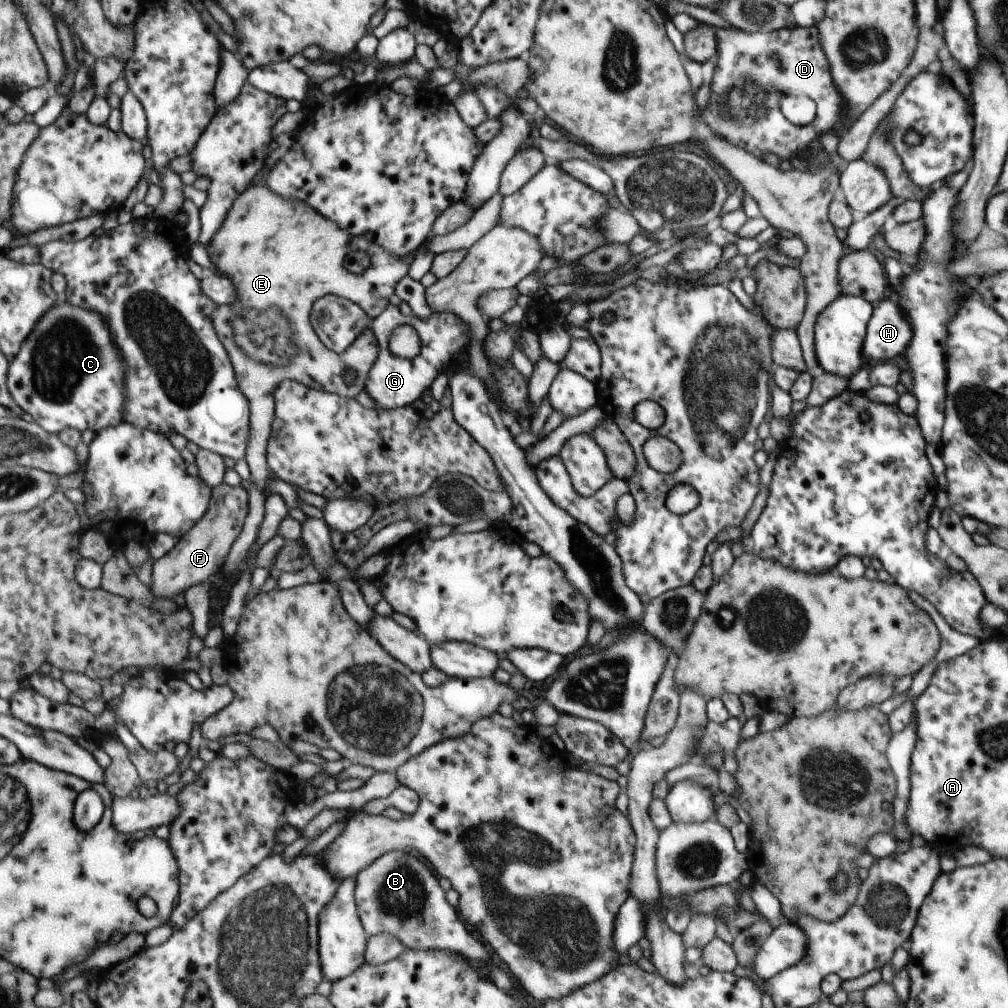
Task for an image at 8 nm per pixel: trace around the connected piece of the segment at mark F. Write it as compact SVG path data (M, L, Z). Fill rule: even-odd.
M221 483L212 490L211 506L208 514L193 527L187 535L183 535L175 548L163 558L153 564L151 590L154 596L172 599L173 596L185 592L187 588L195 584L203 584L216 576L228 562L229 553L237 537L244 530L245 521L250 511L250 494L248 489L239 486L231 486L229 483ZM227 496L235 496L240 502L237 510L230 510L225 504Z

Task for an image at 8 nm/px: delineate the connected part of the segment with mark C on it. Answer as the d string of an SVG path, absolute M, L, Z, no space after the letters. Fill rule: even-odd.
M63 298L61 302L55 305L52 309L49 309L40 320L40 323L34 328L34 331L29 338L24 342L24 347L21 352L15 357L11 358L8 376L8 387L12 392L13 398L17 401L17 404L21 405L24 412L29 413L33 420L37 421L46 431L50 433L60 433L68 428L74 428L83 432L83 430L93 430L97 434L99 431L103 431L106 428L114 427L123 423L126 420L127 406L127 392L124 390L125 374L128 374L128 369L123 366L123 360L119 358L122 356L119 352L119 348L116 342L113 340L111 326L104 320L103 316L97 312L90 311L89 309L79 308L72 305L67 299Z

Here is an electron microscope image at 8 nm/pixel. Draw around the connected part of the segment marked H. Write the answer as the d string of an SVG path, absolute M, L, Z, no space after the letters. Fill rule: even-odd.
M885 299L875 307L864 338L864 355L871 365L903 356L913 332L897 301Z

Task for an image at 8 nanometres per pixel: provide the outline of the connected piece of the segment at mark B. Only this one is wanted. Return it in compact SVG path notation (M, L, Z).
M389 851L376 858L354 878L354 903L364 928L370 935L395 935L405 949L442 950L460 956L476 973L492 983L489 977L489 949L465 930L457 914L443 900L443 890L429 870L413 853Z

